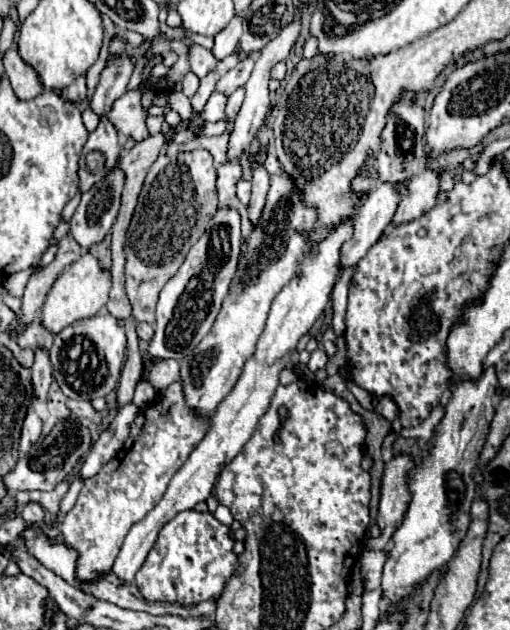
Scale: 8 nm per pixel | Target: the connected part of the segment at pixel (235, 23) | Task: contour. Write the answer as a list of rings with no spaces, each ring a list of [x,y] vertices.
[[[234,17],[232,23],[228,23],[224,31],[220,31],[220,35],[214,35],[214,47],[210,51],[212,55],[216,55],[216,59],[224,59],[232,51],[236,51],[242,35],[242,21],[244,21],[242,17]]]

